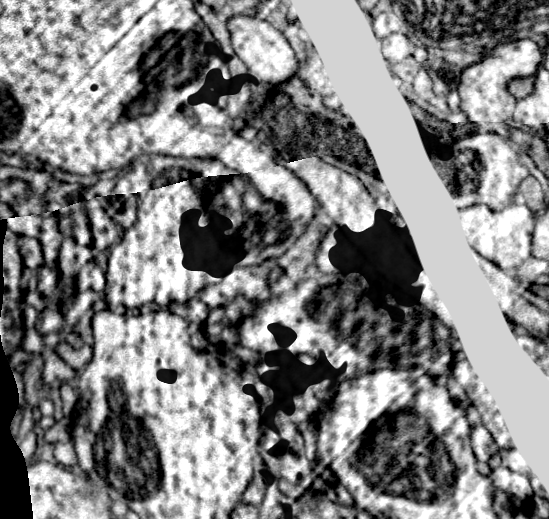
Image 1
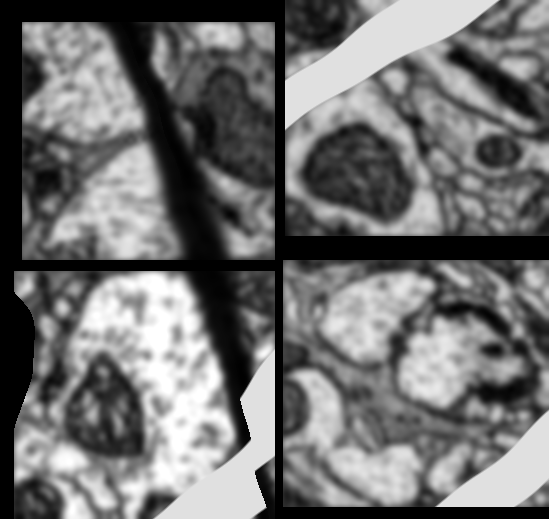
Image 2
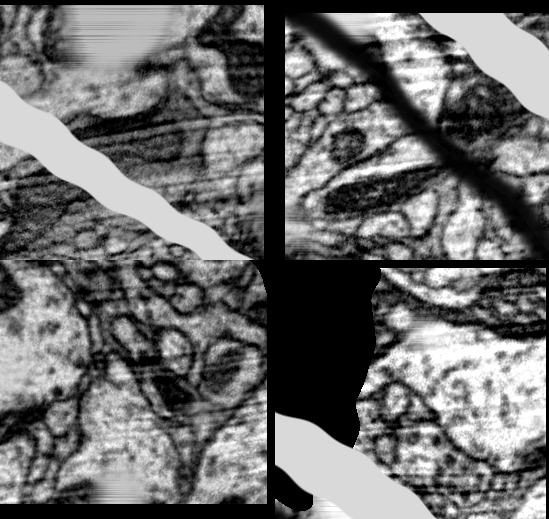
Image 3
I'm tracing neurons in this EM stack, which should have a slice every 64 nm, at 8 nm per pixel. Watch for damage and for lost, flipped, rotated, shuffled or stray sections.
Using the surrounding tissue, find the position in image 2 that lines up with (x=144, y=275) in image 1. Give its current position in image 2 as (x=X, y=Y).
(x=163, y=237)

